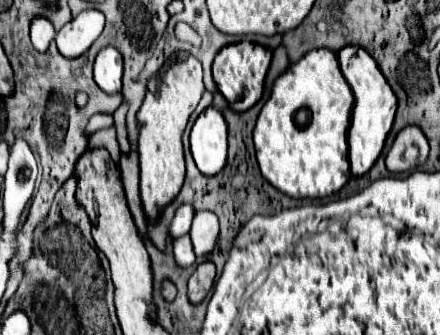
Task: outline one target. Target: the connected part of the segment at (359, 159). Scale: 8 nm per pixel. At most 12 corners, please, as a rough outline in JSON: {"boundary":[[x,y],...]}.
{"boundary":[[360,46],[338,52],[354,94],[348,160],[364,176],[384,148],[396,96]]}

